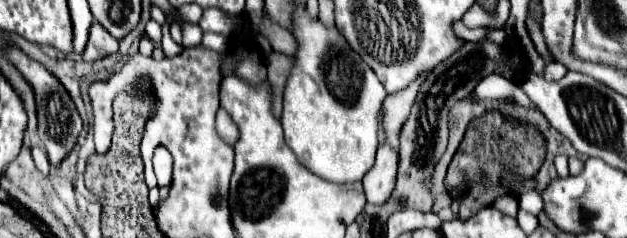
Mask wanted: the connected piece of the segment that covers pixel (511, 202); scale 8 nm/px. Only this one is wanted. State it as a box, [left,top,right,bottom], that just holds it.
[492,196,518,218]

